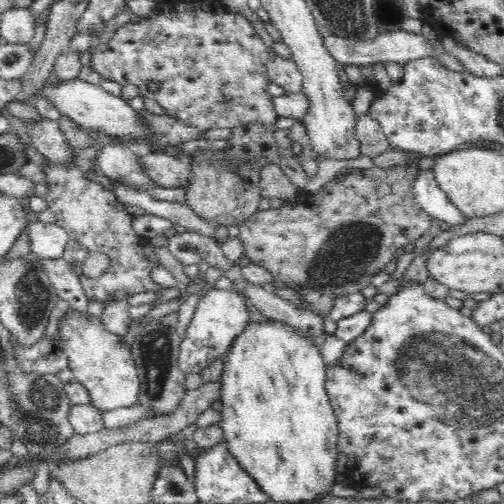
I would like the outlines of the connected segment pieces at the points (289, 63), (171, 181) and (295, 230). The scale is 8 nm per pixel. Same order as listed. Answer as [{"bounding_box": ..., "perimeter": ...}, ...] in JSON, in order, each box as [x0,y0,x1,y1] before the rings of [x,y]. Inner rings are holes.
[{"bounding_box":[266,53,303,93],"perimeter":[[[273,53],[273,57],[266,63],[267,78],[278,84],[288,93],[303,90],[303,76],[297,64],[292,59],[286,59]]]},{"bounding_box":[137,151,191,188],"perimeter":[[[154,151],[137,156],[137,159],[143,165],[146,176],[152,178],[156,186],[187,188],[189,185],[191,165],[185,160]]]},{"bounding_box":[238,159,432,319],"perimeter":[[[410,159],[406,164],[389,168],[356,168],[340,182],[337,175],[316,194],[303,193],[294,205],[256,211],[239,225],[238,237],[244,245],[243,256],[250,259],[250,263],[266,268],[275,281],[282,281],[297,291],[303,297],[301,310],[314,312],[325,319],[336,300],[370,285],[375,275],[393,266],[396,250],[414,243],[429,231],[432,217],[424,212],[412,192],[412,184],[420,172],[417,161]]]}]

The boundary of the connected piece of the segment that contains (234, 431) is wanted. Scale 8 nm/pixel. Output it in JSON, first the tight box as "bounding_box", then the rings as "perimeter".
{"bounding_box":[219,320,338,503],"perimeter":[[[264,320],[264,322],[248,322],[244,330],[233,340],[228,352],[224,355],[224,372],[222,372],[222,394],[221,402],[221,421],[219,425],[225,434],[229,451],[242,468],[246,469],[246,473],[256,479],[258,486],[262,491],[270,497],[270,499],[278,503],[309,503],[316,499],[319,501],[326,495],[330,495],[332,485],[336,483],[336,460],[338,458],[338,419],[334,414],[330,399],[325,388],[327,368],[322,355],[320,355],[319,347],[314,345],[310,338],[302,331],[276,320]]]}

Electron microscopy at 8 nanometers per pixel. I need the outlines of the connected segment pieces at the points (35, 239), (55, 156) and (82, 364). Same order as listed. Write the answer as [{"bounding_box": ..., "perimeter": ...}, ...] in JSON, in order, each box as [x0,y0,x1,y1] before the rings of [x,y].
[{"bounding_box":[27,221,69,259],"perimeter":[[[38,221],[27,226],[30,249],[42,259],[62,259],[69,235],[56,223]]]},{"bounding_box":[24,119,72,164],"perimeter":[[[42,119],[26,121],[24,126],[32,144],[51,164],[68,164],[72,162],[72,148],[58,127],[58,121]]]},{"bounding_box":[59,309,140,410],"perimeter":[[[70,309],[60,318],[59,335],[60,347],[66,353],[69,368],[74,373],[73,381],[82,384],[88,395],[90,395],[91,405],[98,410],[116,410],[134,406],[138,403],[140,396],[140,379],[138,379],[138,369],[132,358],[131,347],[122,345],[122,336],[108,332],[102,325],[102,319],[90,316],[88,312],[80,313]]]}]

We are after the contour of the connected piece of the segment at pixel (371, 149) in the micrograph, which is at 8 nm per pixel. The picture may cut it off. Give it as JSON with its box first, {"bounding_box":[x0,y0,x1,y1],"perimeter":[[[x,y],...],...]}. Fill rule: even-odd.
{"bounding_box":[355,114,391,158],"perimeter":[[[367,114],[357,118],[355,136],[361,144],[360,152],[362,156],[374,158],[374,156],[380,156],[380,154],[384,154],[386,150],[391,149],[390,141],[382,132],[377,120],[374,120]]]}

